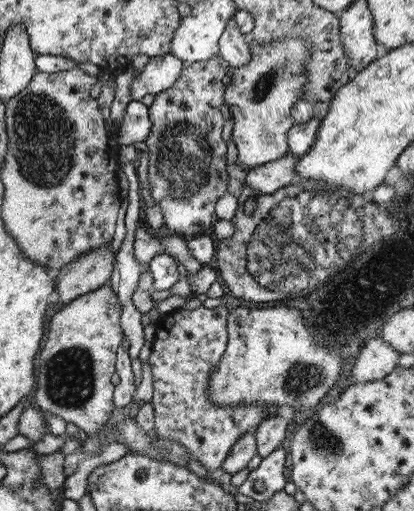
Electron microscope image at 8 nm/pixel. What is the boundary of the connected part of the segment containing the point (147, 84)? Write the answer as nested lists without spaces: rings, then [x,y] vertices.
[[[171,53],[149,58],[143,71],[136,73],[131,83],[131,101],[139,101],[145,94],[154,95],[167,90],[184,67],[185,63]]]

